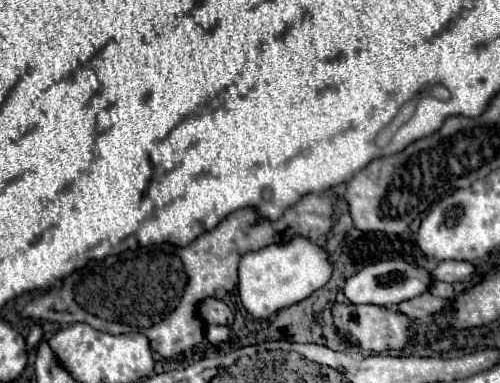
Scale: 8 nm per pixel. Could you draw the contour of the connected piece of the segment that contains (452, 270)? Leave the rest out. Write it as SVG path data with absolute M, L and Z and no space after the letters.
M441 261L433 271L431 277L447 283L457 283L457 281L469 281L473 275L473 265L465 261Z

